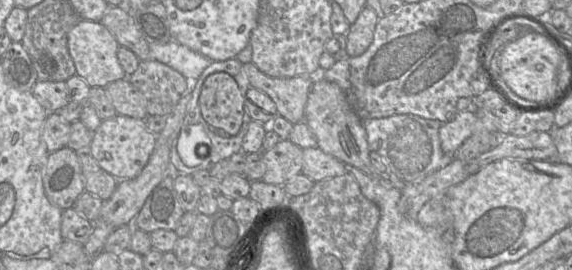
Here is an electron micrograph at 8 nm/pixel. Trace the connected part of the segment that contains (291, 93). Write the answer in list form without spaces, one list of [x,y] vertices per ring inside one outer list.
[[[252,62],[243,64],[250,86],[266,93],[275,103],[278,114],[287,119],[293,125],[305,121],[305,106],[309,91],[313,85],[314,76],[296,76],[289,78],[270,77],[263,73]]]

